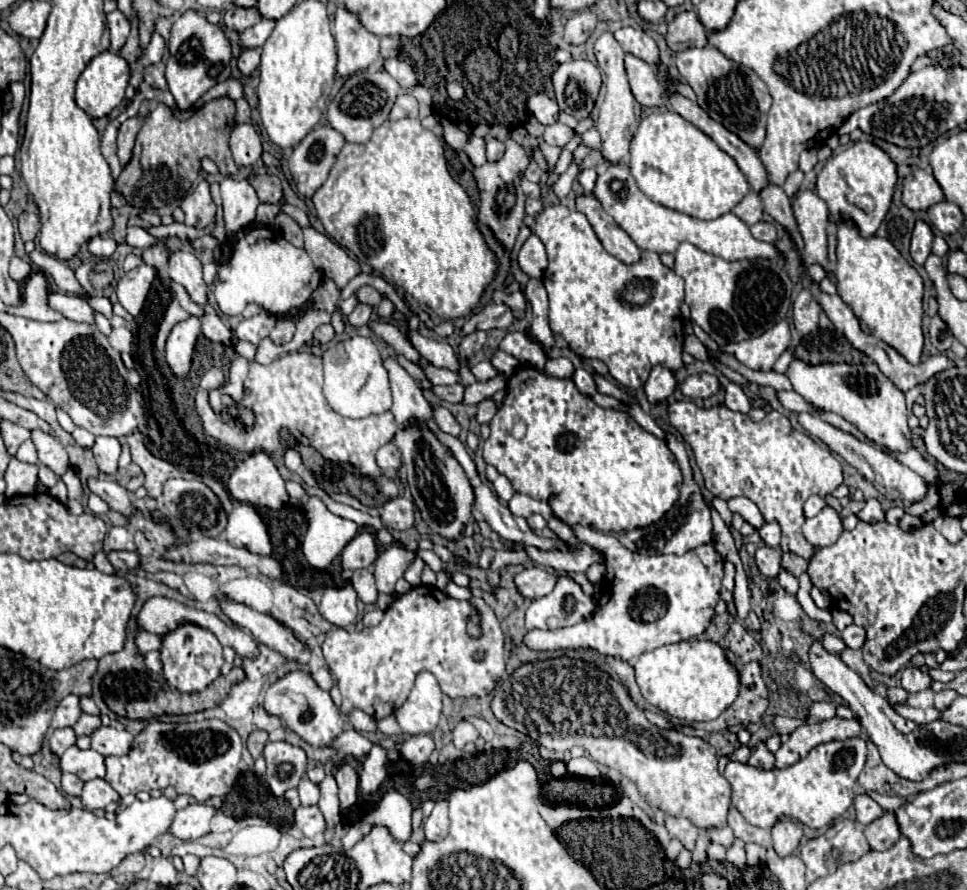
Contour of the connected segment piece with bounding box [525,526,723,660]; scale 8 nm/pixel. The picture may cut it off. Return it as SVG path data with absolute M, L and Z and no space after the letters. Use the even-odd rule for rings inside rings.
M579 526L573 530L579 540L601 550L607 560L607 574L597 610L589 622L583 620L571 628L531 630L525 636L525 644L529 648L593 648L607 656L635 660L641 652L655 650L663 644L689 640L707 630L721 598L719 590L723 580L723 558L717 554L713 542L701 544L683 556L643 556L623 548L613 534Z

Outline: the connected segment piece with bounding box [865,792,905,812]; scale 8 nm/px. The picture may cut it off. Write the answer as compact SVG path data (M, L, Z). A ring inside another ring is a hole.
M865 792L865 794L869 794L887 812L893 812L899 804L905 804L905 798L901 798L901 796L881 796L877 792Z

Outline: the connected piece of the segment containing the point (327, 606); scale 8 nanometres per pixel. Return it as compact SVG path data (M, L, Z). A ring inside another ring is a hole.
M345 584L341 588L327 588L323 594L323 600L319 604L319 612L325 620L331 624L345 628L355 622L357 618L357 592L351 584Z

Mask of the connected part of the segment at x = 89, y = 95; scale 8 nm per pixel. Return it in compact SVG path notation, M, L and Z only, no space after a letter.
M101 52L97 54L87 68L83 70L83 74L77 80L77 94L75 94L75 102L79 108L83 108L91 118L103 118L107 116L113 108L117 108L123 98L125 98L125 88L129 84L129 64L125 58L121 58L119 54L113 52Z

